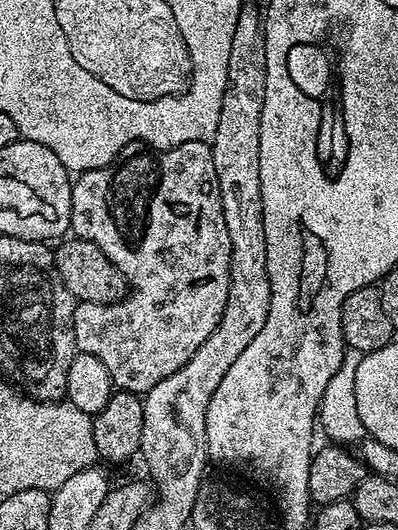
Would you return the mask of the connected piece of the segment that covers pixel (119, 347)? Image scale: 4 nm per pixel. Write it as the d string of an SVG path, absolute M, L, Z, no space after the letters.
M182 142L182 146L153 150L147 146L129 146L120 151L119 158L111 164L95 168L89 172L79 173L72 181L72 223L71 231L81 240L94 242L114 266L123 274L130 291L123 300L116 300L112 304L95 304L94 302L77 303L74 310L74 338L77 349L86 354L94 354L106 366L112 375L112 383L121 392L143 394L149 392L162 378L170 378L214 334L218 322L222 318L222 310L226 310L226 294L230 290L230 230L226 230L226 218L222 214L222 194L218 190L218 173L214 170L212 146L208 142Z

